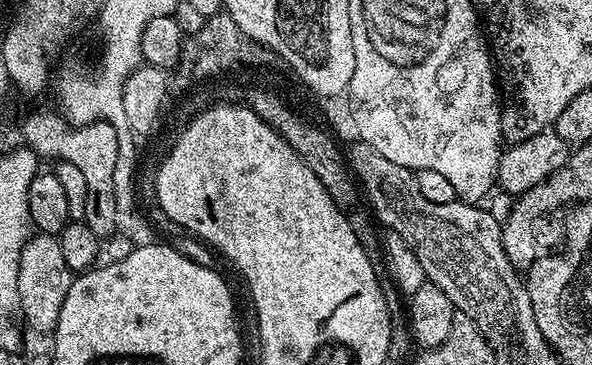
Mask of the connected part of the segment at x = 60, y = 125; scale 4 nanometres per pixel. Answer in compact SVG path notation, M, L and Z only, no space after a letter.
M55 108L40 109L20 125L23 144L37 154L57 153L60 161L74 163L86 178L86 215L83 222L98 238L117 236L122 218L114 199L114 167L118 167L118 130L105 121L73 127Z

